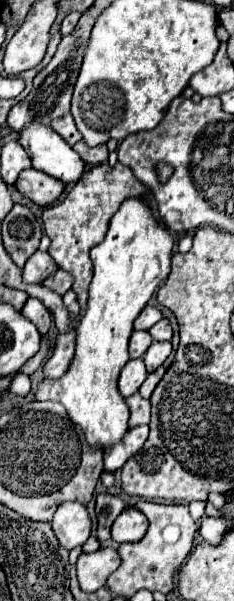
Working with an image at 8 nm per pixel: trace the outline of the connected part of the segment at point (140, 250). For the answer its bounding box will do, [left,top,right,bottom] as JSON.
[35,198,174,448]

